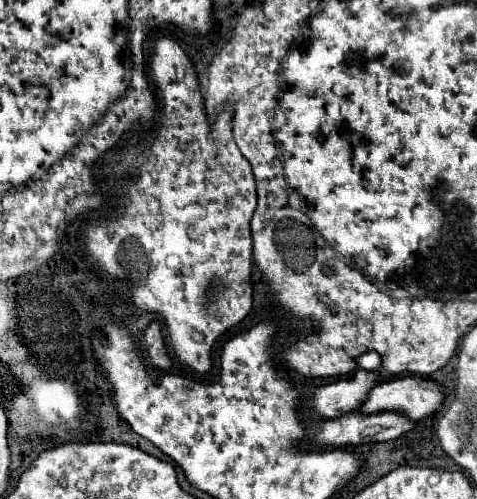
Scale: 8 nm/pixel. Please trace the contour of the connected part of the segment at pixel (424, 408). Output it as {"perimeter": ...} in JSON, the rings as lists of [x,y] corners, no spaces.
{"perimeter":[[[400,377],[372,387],[366,401],[356,411],[362,415],[394,411],[410,421],[420,421],[442,405],[444,395],[444,387],[430,379]]]}

